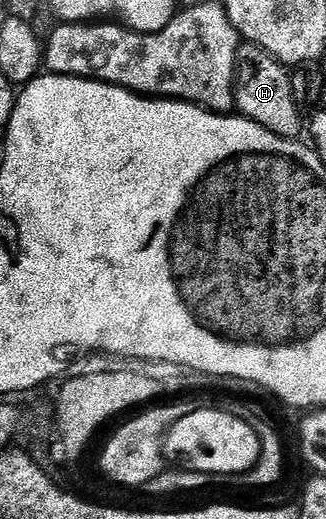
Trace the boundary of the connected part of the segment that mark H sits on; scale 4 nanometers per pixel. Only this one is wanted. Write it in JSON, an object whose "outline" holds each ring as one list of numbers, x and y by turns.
{"outline":[[244,42,238,50,235,111,287,140,297,139,306,128,305,117,304,120,300,117,301,105,294,98,291,71,256,44]]}

